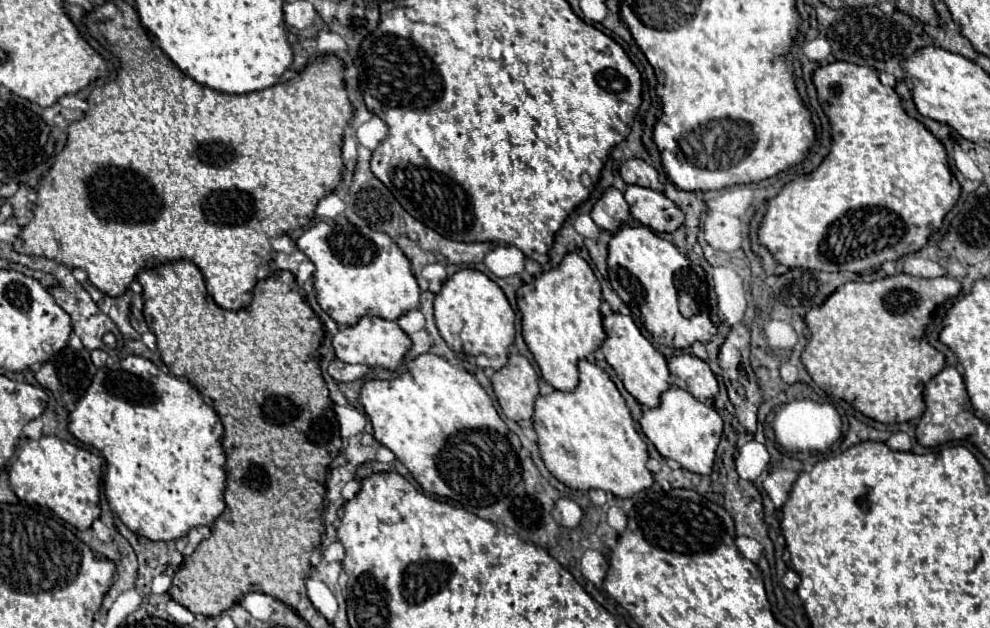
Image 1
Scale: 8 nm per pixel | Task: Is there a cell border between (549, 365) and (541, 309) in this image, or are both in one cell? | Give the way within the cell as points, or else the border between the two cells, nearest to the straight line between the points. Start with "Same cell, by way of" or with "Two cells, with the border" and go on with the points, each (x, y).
Same cell, by way of (553, 337)

